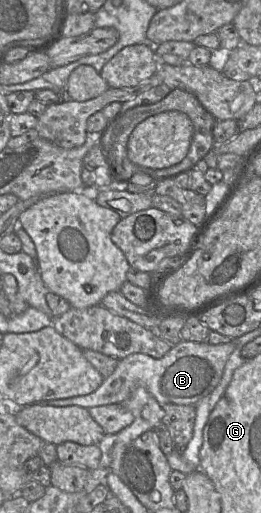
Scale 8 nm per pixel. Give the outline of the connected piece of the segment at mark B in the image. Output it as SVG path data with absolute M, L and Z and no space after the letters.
M182 340L159 359L144 353L130 354L118 361L111 375L92 393L65 399L41 401L45 406L65 407L76 405L86 409L95 406L120 404L137 387L144 387L161 404L167 403L196 405L209 395L220 383L225 364L235 349L234 341L220 344Z

